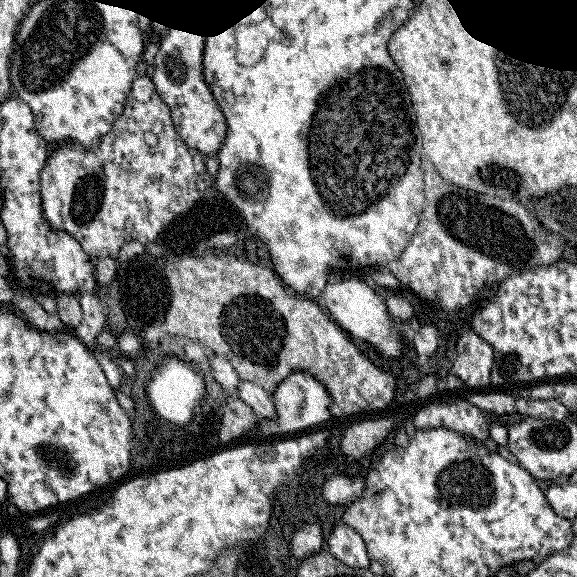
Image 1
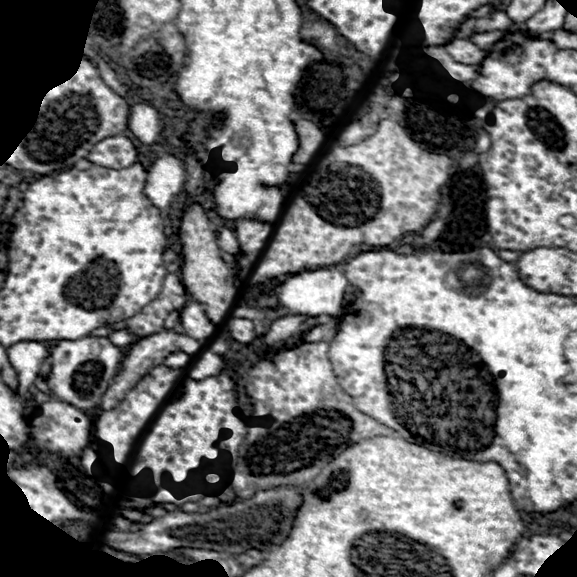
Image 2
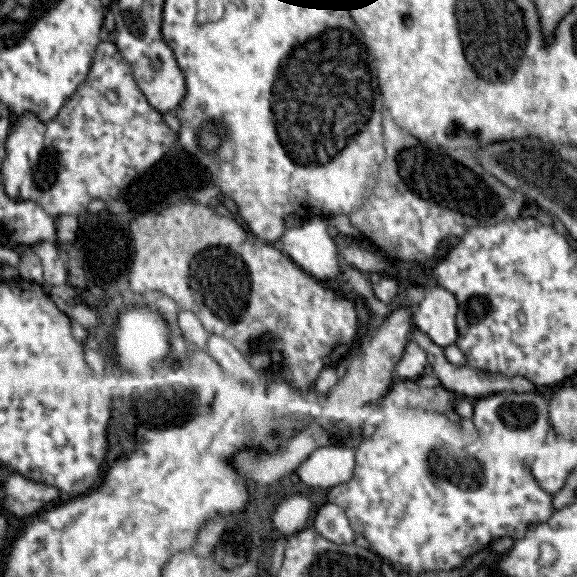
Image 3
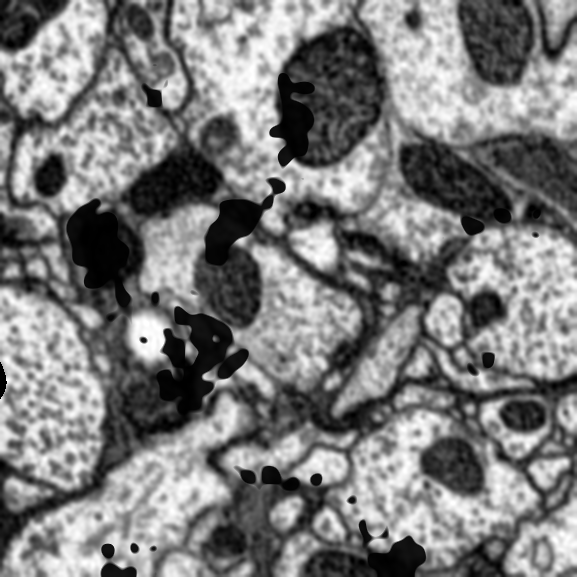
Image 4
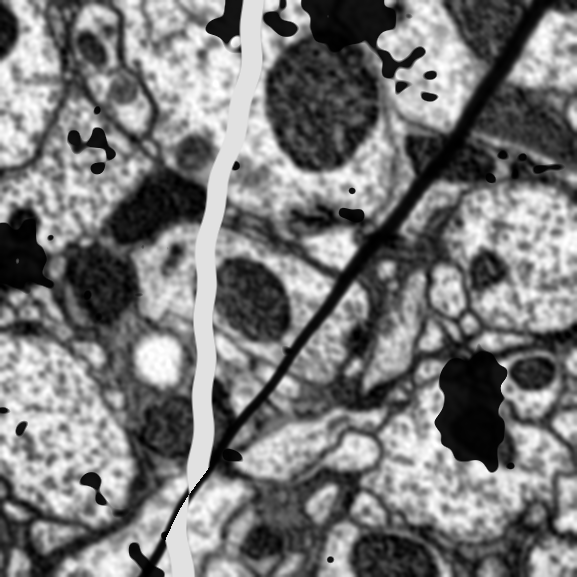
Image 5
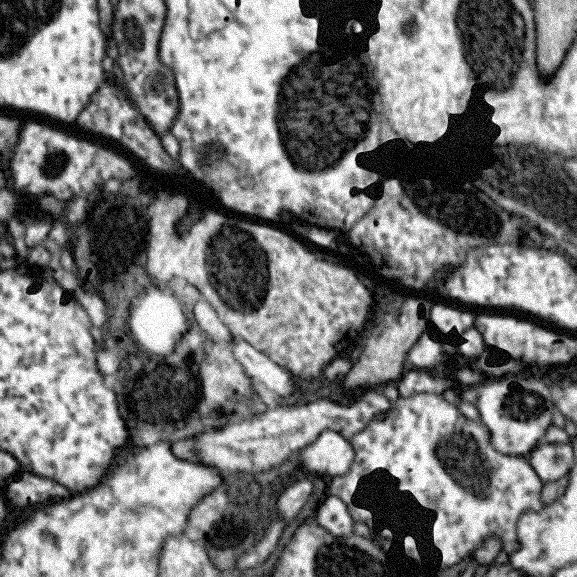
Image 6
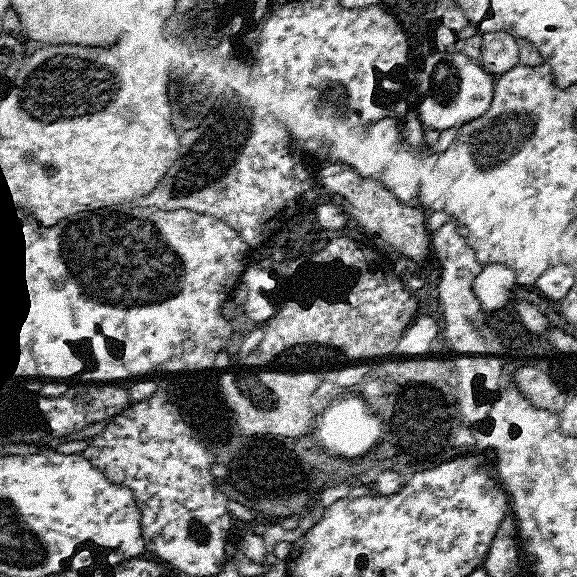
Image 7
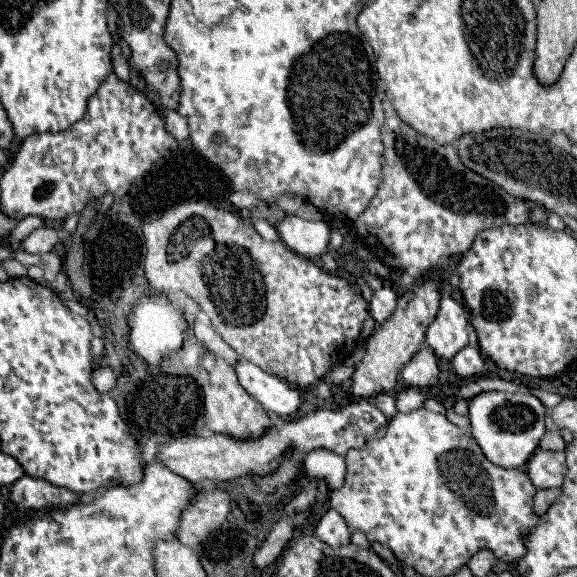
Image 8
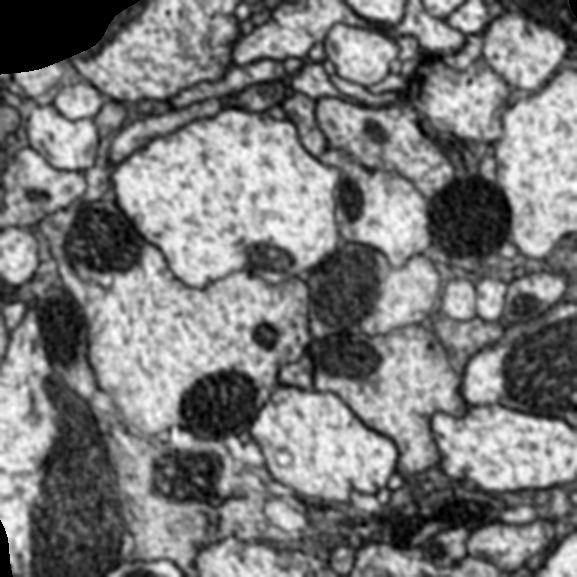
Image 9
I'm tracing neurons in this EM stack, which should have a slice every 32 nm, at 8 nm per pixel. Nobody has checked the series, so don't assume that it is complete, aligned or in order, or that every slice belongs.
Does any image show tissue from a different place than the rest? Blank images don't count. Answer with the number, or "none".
9

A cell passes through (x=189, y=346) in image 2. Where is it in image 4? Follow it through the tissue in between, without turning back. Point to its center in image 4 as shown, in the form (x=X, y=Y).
(x=481, y=382)

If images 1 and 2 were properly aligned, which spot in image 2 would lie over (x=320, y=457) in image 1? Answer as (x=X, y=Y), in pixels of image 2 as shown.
(x=200, y=178)

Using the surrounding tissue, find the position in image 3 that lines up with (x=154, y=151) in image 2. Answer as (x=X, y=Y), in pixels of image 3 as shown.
(x=308, y=492)

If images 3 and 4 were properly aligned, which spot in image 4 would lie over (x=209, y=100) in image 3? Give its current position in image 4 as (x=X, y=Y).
(x=215, y=101)

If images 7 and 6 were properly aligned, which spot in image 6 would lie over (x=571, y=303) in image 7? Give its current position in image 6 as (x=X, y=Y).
(x=316, y=535)

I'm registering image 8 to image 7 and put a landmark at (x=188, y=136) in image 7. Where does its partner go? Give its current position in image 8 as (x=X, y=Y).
(x=455, y=153)

